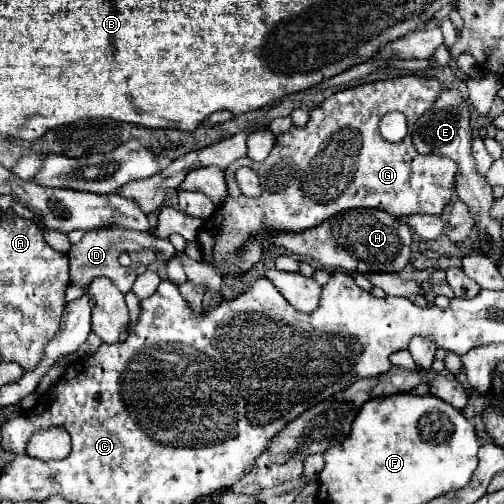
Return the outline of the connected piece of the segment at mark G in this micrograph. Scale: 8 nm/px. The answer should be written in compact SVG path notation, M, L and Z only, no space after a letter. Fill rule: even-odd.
M397 77L397 79L385 79L375 81L351 89L337 91L335 95L327 97L319 107L315 107L309 115L309 121L305 127L295 127L287 133L281 133L275 141L275 147L271 155L263 163L253 163L249 157L241 157L235 163L231 163L225 169L225 179L229 187L229 199L219 207L211 219L207 219L199 231L199 245L203 249L203 259L211 261L221 267L235 267L241 257L241 249L251 237L259 237L263 241L263 247L267 249L271 243L267 239L267 229L281 229L281 231L305 231L319 223L323 223L327 217L341 213L345 209L381 209L389 211L389 215L405 217L413 213L427 213L427 215L441 215L445 205L449 203L453 195L453 173L455 169L449 165L451 161L437 155L419 155L413 147L411 133L401 143L389 143L379 133L379 119L389 111L401 111L407 117L409 129L413 123L429 111L435 104L441 85L433 77ZM239 167L249 167L259 175L261 181L261 197L247 199L241 195L239 185L235 181L235 171Z

